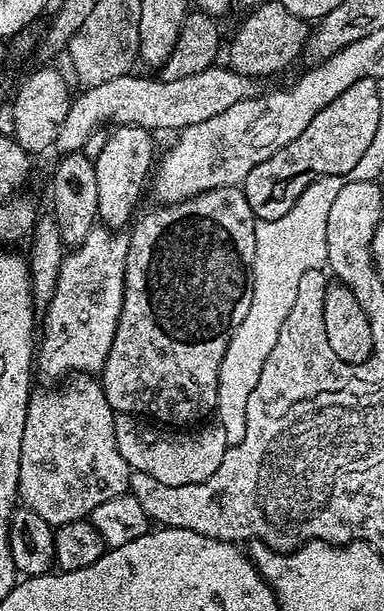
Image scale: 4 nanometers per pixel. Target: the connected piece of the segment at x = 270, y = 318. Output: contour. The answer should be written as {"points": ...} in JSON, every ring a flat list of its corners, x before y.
{"points":[[319,176,282,214,282,218,259,221,254,230,254,298,250,302,250,310,246,310,246,318,242,326,230,338,230,346,222,358,222,366,218,370,218,398,215,411,218,422,230,438,239,438,246,430,246,402,250,402,250,394,254,394,254,386,258,386,258,378,262,374,262,366,266,366,266,358,270,350,278,342,278,334,282,330,282,322,290,318,290,310,294,310,294,298,298,298,298,282,302,274,311,268,323,269,324,263,330,260,326,238,326,218,330,218,330,206,338,192,346,183,342,176]]}

